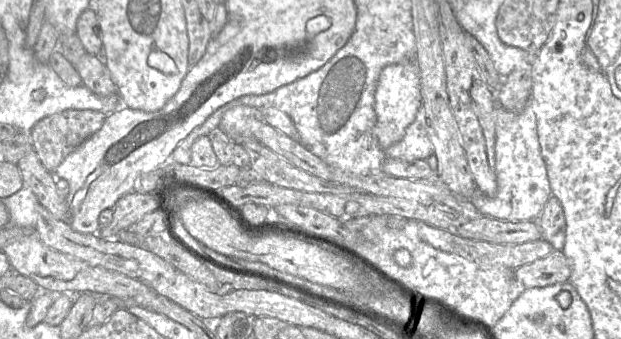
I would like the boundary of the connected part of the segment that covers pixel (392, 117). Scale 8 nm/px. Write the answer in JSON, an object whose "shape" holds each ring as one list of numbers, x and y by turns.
{"shape":[[415,59,391,64,382,69,375,101,376,135,382,149,386,150,404,137,407,127,415,120,421,105,420,75]]}

